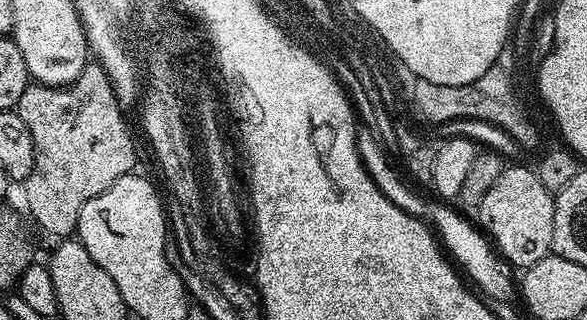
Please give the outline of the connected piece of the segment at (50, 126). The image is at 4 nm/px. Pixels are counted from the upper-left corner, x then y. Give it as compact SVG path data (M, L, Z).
M88 62L87 68L67 87L47 87L34 81L27 84L25 93L21 93L21 101L17 108L21 121L29 125L29 133L33 133L33 173L22 184L27 194L26 214L47 235L55 237L71 237L76 234L81 217L81 209L85 209L85 201L93 201L113 181L132 174L135 167L135 143L131 140L131 131L127 128L128 117L114 96L113 85L106 76L105 69L99 64Z

